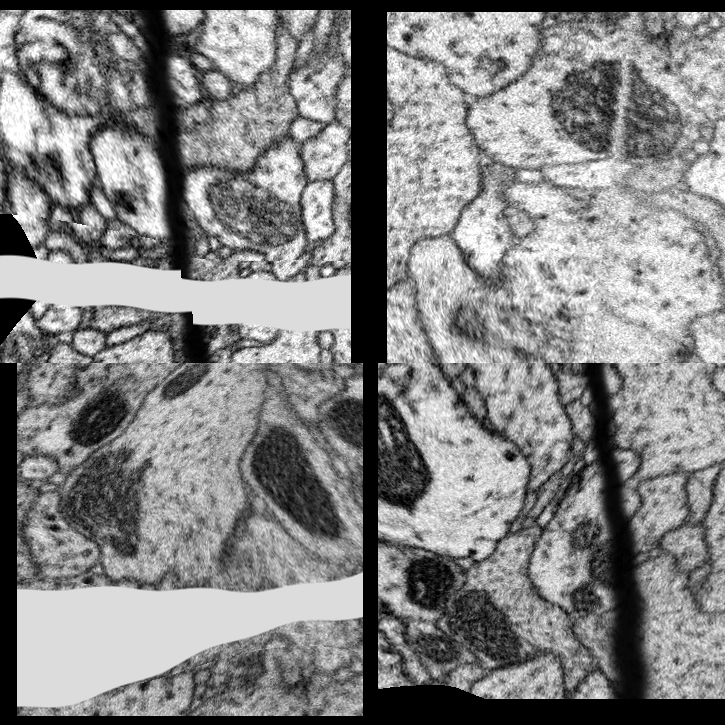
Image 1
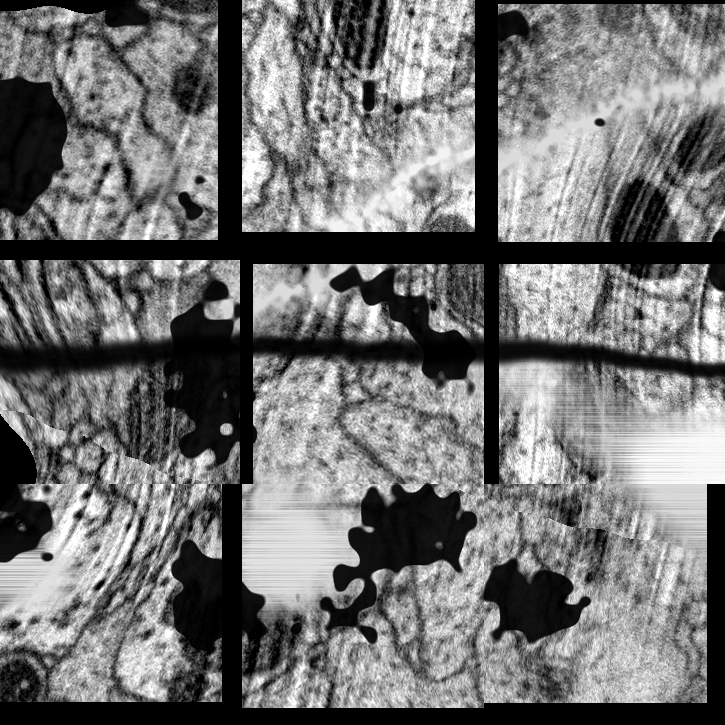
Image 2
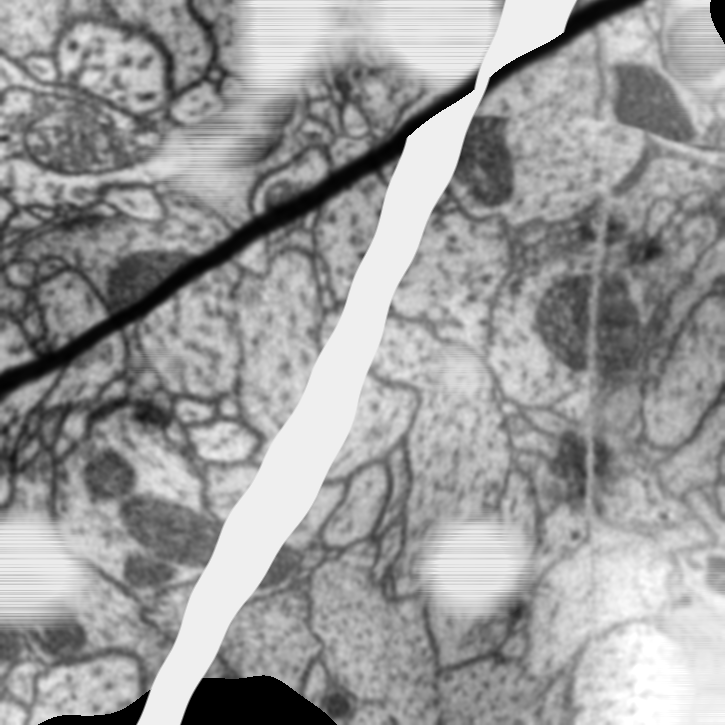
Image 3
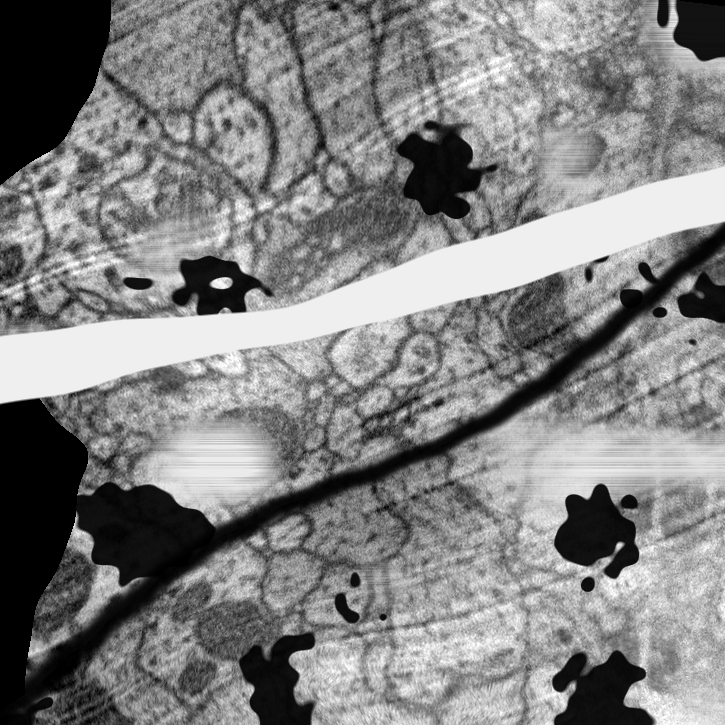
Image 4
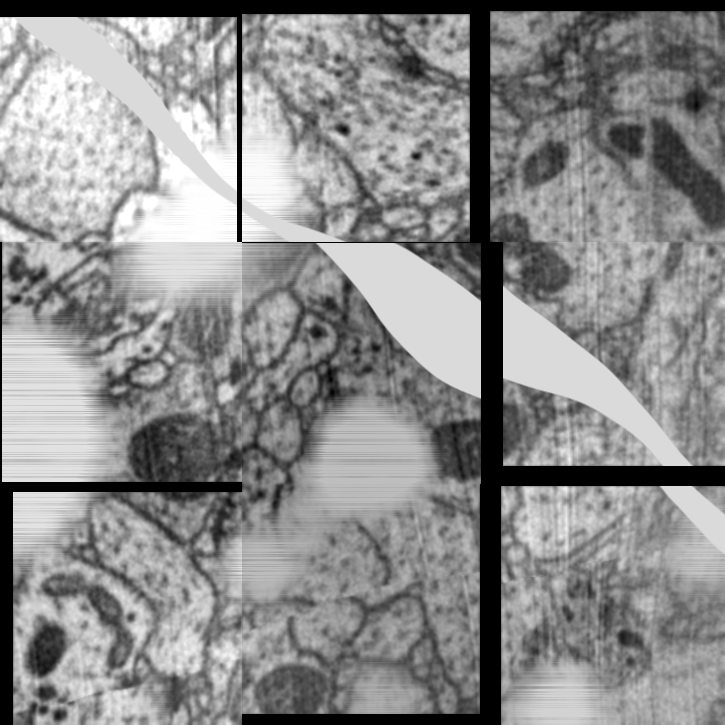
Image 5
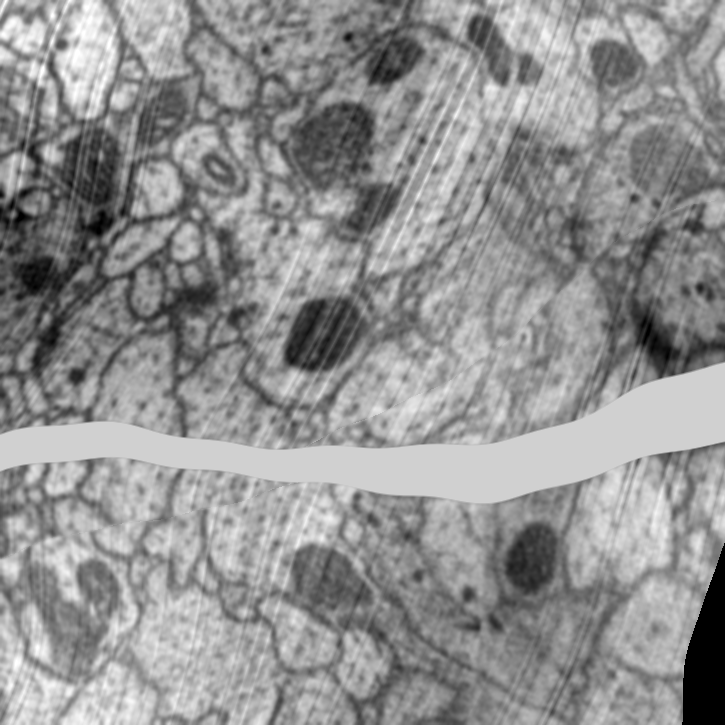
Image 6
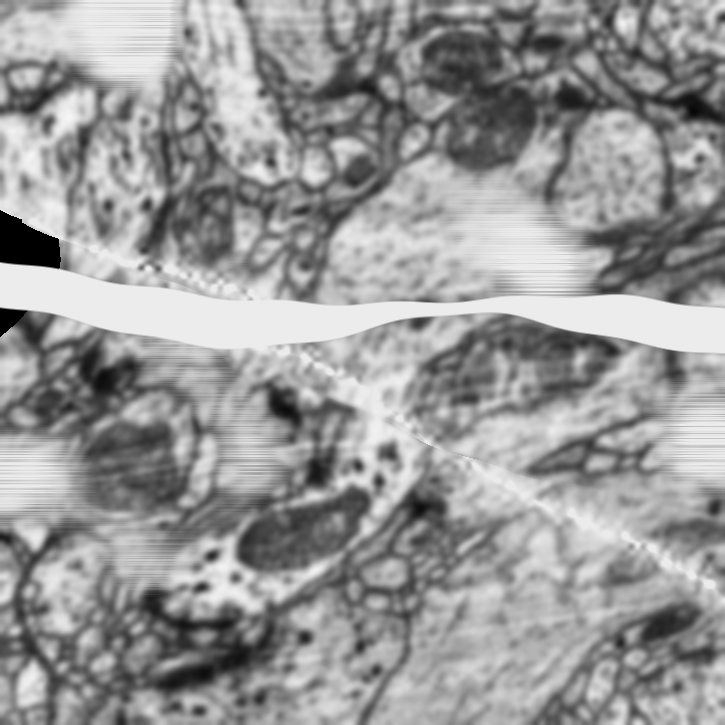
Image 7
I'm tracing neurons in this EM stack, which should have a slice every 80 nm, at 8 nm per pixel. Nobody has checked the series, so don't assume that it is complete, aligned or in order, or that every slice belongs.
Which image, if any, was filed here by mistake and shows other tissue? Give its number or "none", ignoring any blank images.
7

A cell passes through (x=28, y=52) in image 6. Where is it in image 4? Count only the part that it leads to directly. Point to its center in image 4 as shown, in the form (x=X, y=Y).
(x=224, y=123)

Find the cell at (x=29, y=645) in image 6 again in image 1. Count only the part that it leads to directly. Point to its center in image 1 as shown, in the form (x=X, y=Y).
(x=589, y=559)

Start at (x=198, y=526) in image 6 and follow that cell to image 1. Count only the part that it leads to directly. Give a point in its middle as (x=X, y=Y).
(x=661, y=511)

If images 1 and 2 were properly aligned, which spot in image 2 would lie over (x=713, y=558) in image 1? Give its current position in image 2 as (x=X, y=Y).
(x=431, y=617)

